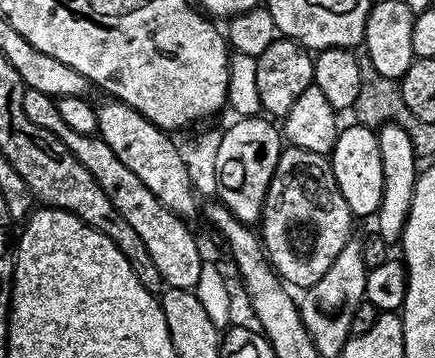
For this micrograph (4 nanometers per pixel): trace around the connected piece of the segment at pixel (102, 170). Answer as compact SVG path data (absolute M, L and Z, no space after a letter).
M25 90L22 109L26 109L26 117L30 117L34 125L54 133L54 137L63 141L70 153L74 153L74 157L78 157L78 161L82 161L82 165L90 169L98 185L102 185L106 197L114 201L114 209L118 209L118 213L122 213L122 217L130 221L138 237L142 237L146 249L150 249L150 257L154 257L154 265L158 265L165 284L168 287L195 288L198 273L202 273L205 260L200 256L200 247L188 228L189 224L170 209L166 209L166 205L162 205L162 201L158 201L158 197L154 197L154 193L150 193L150 189L146 189L146 185L142 185L142 181L138 181L138 177L134 177L134 173L130 173L130 169L126 169L126 165L122 165L118 157L114 157L110 145L103 143L96 135L83 135L70 129L70 125L66 125L66 121L62 121L62 116L58 114L53 96Z

